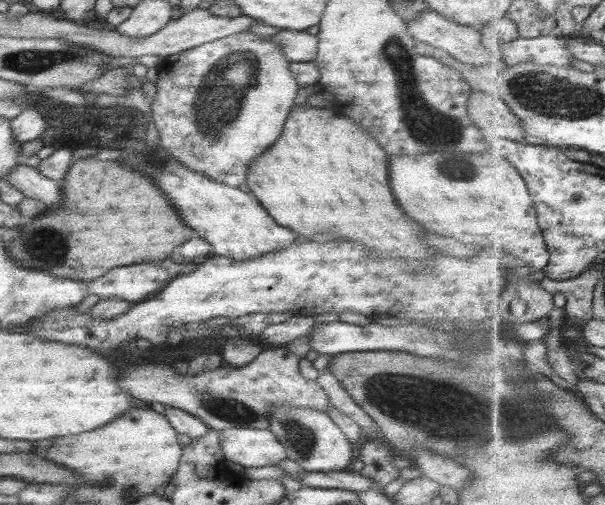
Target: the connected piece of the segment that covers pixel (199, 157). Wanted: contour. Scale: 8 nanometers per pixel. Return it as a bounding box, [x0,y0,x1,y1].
[149,32,300,187]

